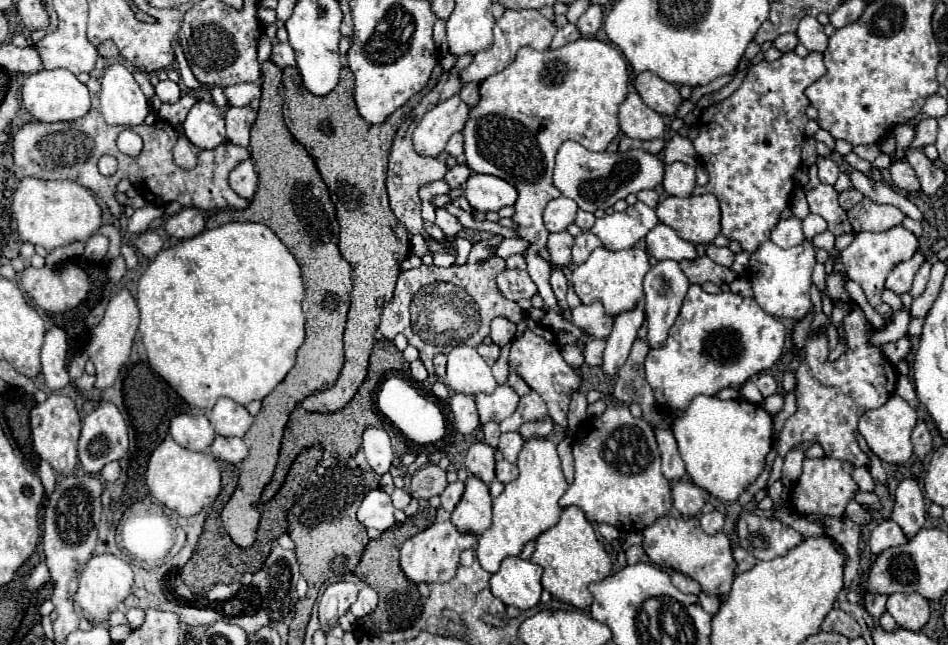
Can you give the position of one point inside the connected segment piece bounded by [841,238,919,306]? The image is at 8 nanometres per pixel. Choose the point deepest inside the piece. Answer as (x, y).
(867, 261)

